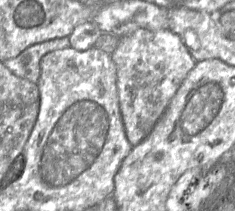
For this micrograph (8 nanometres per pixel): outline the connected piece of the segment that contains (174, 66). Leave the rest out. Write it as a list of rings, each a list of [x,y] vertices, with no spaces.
[[[139,29],[119,38],[117,48],[110,55],[117,69],[120,111],[126,136],[131,145],[136,146],[150,134],[197,61],[180,36],[170,29]]]

